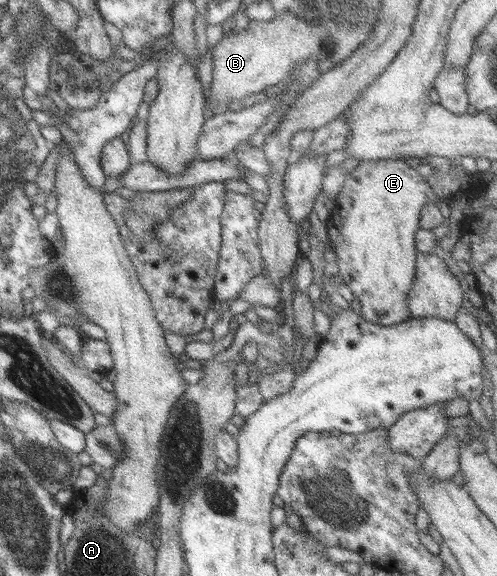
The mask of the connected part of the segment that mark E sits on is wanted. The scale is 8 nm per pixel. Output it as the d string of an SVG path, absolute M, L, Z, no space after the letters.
M402 160L360 161L349 171L341 191L335 197L334 207L323 225L327 229L327 246L335 252L337 275L359 303L359 316L368 323L391 326L410 315L407 309L407 291L414 277L414 262L417 251L414 249L414 236L418 231L419 211L427 203L445 203L437 198L426 181Z

